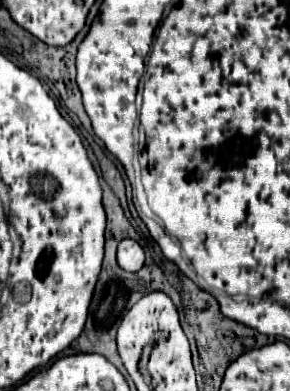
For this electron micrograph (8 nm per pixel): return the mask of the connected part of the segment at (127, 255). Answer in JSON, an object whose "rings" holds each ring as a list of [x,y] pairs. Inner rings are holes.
{"rings":[[[124,239],[118,245],[118,265],[128,273],[138,273],[142,269],[142,265],[144,265],[142,247],[132,239]]]}

